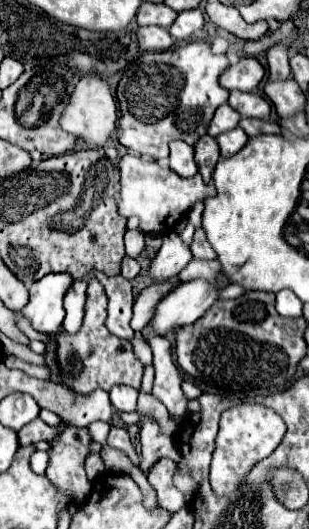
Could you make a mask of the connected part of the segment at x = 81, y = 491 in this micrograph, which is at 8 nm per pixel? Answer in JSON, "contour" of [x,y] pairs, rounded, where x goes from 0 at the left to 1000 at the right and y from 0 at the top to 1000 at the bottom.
{"contour":[[[210,802],[204,813],[159,836],[152,904],[204,930],[243,938],[262,953],[294,934],[294,915],[275,900],[275,866],[301,828],[282,809]]]}

